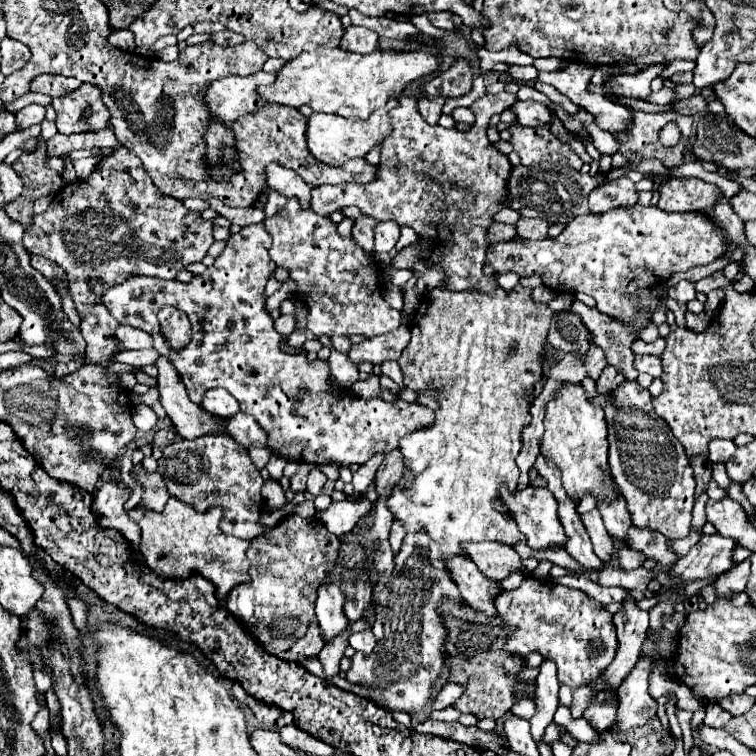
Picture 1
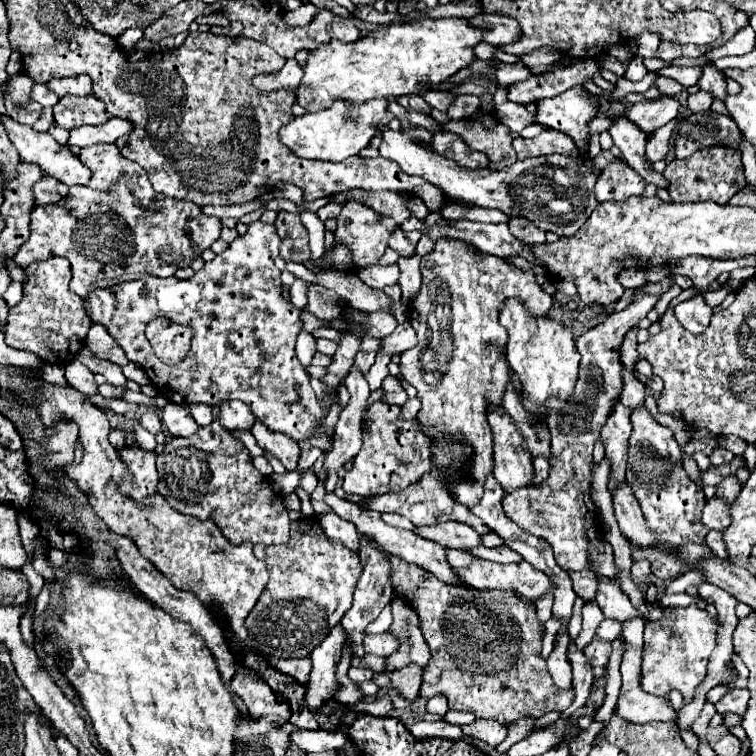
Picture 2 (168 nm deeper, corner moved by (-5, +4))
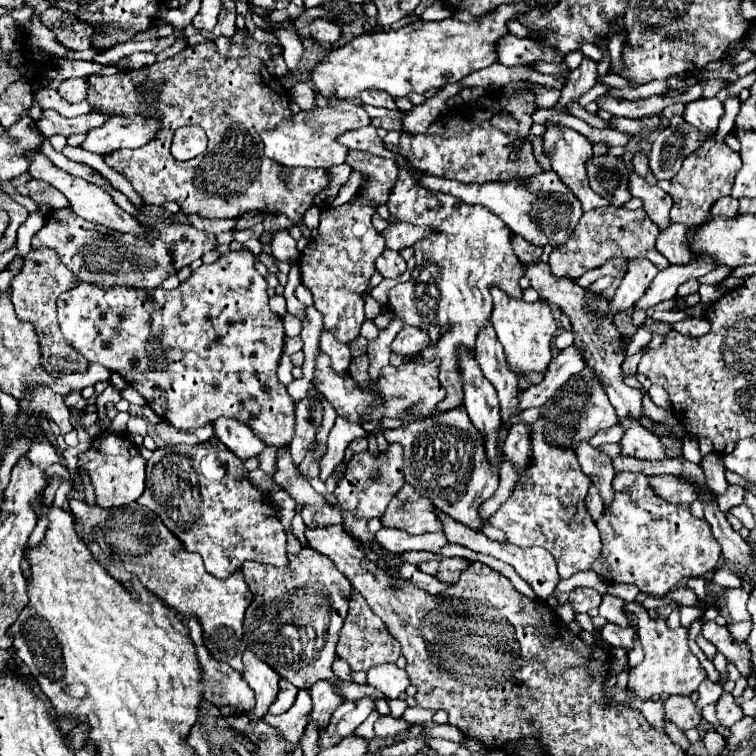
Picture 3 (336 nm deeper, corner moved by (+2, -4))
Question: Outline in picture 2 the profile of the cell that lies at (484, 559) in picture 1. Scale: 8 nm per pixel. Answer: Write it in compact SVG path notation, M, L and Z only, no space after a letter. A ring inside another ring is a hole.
M445 521L431 527L417 527L421 537L433 539L447 549L475 549L481 545L481 535L465 523Z

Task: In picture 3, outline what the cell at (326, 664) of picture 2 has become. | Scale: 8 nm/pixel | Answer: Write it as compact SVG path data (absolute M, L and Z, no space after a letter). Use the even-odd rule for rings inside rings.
M300 691L296 697L296 703L284 713L284 715L264 715L264 721L268 725L272 725L276 731L280 731L280 735L290 743L288 753L294 753L304 727L308 725L308 715L312 711L312 699L308 695L308 691Z

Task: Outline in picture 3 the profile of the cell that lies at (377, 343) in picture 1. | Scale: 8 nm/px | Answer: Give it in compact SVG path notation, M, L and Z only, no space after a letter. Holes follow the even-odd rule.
M404 327L392 341L392 351L404 357L420 353L428 345L428 331L420 331L416 327Z

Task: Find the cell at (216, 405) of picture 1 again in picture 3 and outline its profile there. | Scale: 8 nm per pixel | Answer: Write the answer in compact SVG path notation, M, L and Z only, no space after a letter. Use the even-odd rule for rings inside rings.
M230 417L216 419L214 433L236 457L244 461L252 457L260 457L260 453L266 447L264 443L260 443L256 435L252 435L248 427L244 427L244 423L238 423L236 419L230 419Z

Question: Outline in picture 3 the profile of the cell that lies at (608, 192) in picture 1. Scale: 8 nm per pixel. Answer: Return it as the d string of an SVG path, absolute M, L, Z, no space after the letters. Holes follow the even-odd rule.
M600 155L586 163L592 191L602 195L614 207L622 207L632 195L628 191L628 167L622 157Z

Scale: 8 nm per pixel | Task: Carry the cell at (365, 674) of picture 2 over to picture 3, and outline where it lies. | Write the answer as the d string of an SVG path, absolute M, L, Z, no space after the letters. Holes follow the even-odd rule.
M342 659L334 661L332 664L332 670L338 678L351 682L352 670L350 669L350 666L348 665L348 663L346 663L346 661Z

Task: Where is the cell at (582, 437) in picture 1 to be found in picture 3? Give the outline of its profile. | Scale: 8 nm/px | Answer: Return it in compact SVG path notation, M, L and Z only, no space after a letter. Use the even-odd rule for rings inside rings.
M492 287L492 325L496 329L498 341L504 347L508 365L514 373L532 373L532 371L546 371L550 359L552 359L552 339L556 335L556 321L552 317L550 307L544 301L534 301L526 303L522 299L512 299L504 295L498 287Z

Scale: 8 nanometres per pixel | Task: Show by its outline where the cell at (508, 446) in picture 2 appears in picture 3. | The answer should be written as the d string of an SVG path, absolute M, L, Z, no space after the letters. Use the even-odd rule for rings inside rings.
M460 347L460 373L462 373L462 389L464 389L464 407L468 411L470 421L478 431L486 437L488 459L494 465L502 463L502 453L496 447L496 437L500 431L500 401L492 387L492 383L482 375L482 369L474 355L468 355L464 347Z

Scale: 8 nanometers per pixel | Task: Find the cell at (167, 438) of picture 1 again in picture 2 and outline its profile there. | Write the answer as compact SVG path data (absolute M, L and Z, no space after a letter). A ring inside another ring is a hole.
M167 403L163 409L163 421L165 421L165 429L169 431L169 435L173 437L189 437L191 433L197 431L197 423L189 413L187 405L175 405L175 403Z

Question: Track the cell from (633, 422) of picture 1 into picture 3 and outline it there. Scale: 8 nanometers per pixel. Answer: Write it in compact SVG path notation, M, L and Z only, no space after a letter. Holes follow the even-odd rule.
M618 473L614 477L614 501L604 509L602 517L596 521L596 527L602 537L602 553L598 561L592 563L592 571L604 577L610 583L630 583L650 597L664 597L674 585L692 577L706 577L718 567L720 545L712 537L708 523L704 519L692 517L688 505L670 505L656 497L648 487L648 477L642 473Z

